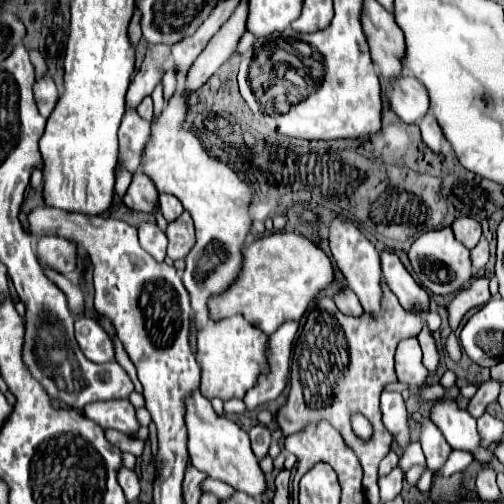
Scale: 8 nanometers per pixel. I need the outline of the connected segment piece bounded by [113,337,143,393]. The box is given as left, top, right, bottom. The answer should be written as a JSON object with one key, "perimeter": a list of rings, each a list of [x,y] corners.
{"perimeter":[[[117,337],[114,339],[113,344],[115,351],[115,360],[122,366],[122,368],[124,368],[124,370],[131,378],[134,384],[135,391],[141,393],[143,391],[143,388],[137,377],[137,370],[132,361],[130,360],[128,354],[124,350],[123,344]]]}

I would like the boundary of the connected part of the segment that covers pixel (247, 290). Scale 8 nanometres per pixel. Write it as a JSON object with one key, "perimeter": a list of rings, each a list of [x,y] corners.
{"perimeter":[[[274,232],[262,236],[242,250],[242,270],[230,288],[208,298],[208,314],[212,320],[222,320],[242,314],[252,326],[264,334],[272,334],[284,320],[300,320],[312,300],[336,280],[328,256],[306,236]]]}

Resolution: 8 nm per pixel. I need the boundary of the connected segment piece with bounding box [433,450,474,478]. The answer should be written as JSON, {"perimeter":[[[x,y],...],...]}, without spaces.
{"perimeter":[[[453,450],[448,457],[444,466],[437,472],[433,473],[435,476],[448,477],[456,472],[460,472],[468,467],[474,461],[474,457],[470,452],[463,450]]]}

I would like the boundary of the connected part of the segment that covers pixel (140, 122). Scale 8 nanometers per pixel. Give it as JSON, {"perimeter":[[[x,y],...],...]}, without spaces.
{"perimeter":[[[126,106],[120,130],[118,130],[118,164],[116,172],[120,168],[128,172],[136,172],[142,160],[142,150],[146,146],[146,140],[150,138],[150,122],[140,118],[134,108]]]}

